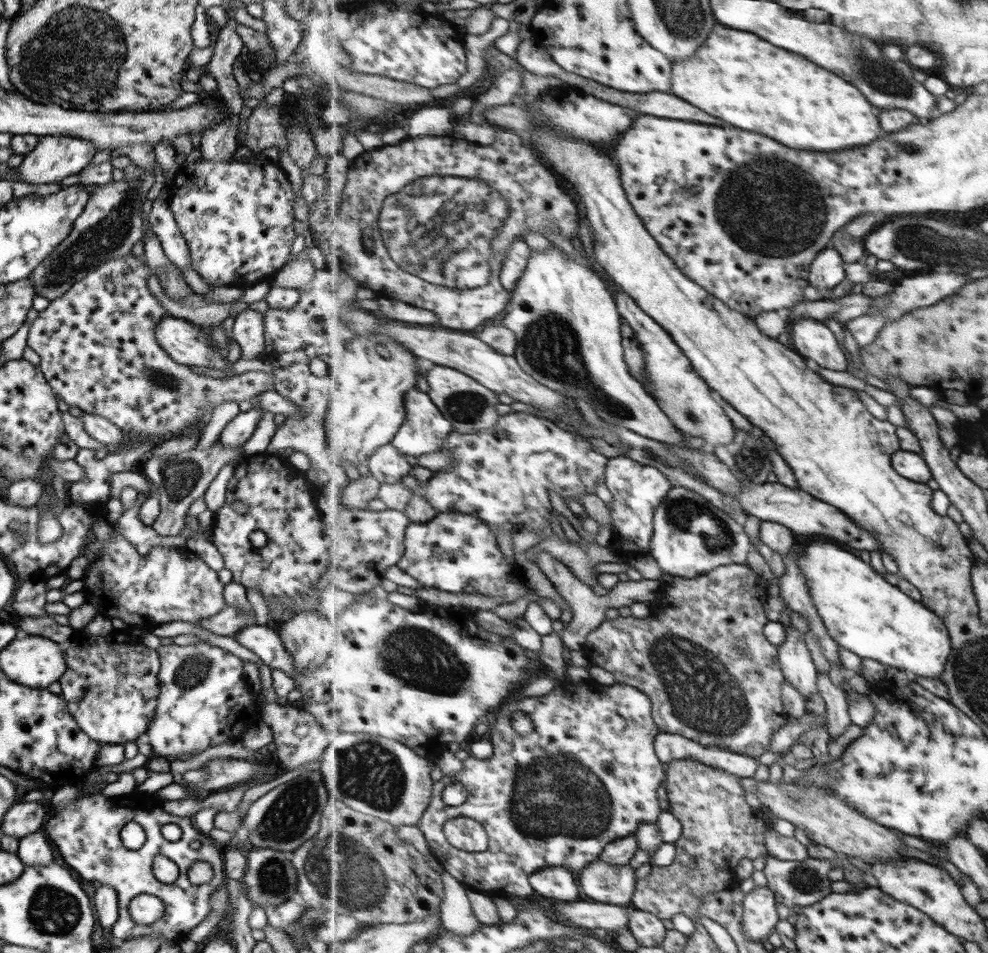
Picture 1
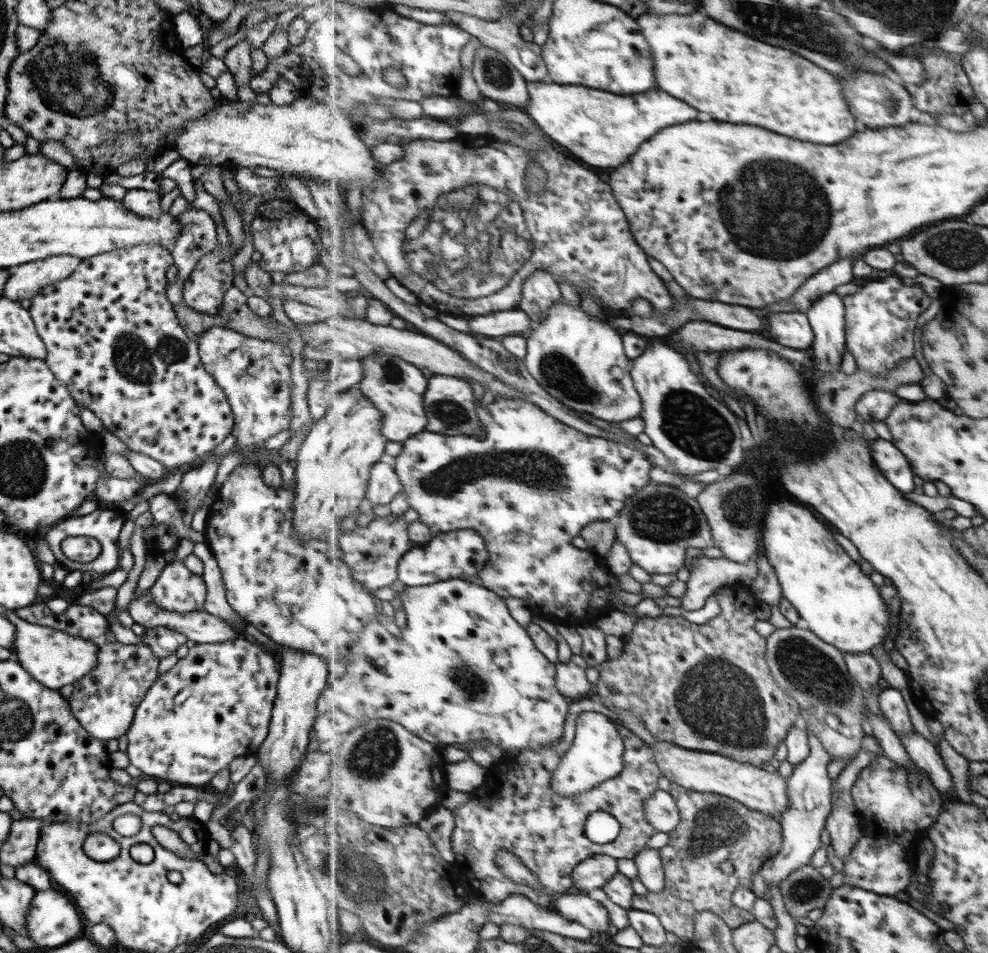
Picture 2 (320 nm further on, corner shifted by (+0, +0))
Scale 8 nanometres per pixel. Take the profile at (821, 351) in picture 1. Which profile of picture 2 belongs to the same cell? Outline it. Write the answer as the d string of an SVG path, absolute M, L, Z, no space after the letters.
M799 310L769 314L771 338L796 350L812 349L816 335L808 314Z

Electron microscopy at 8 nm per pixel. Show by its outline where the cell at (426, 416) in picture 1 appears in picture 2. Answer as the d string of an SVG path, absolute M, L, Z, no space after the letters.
M373 354L363 358L362 362L365 376L359 384L360 390L385 415L382 434L388 440L403 444L412 436L425 431L429 425L429 416L425 412L424 392L427 392L429 386L420 368L391 354Z

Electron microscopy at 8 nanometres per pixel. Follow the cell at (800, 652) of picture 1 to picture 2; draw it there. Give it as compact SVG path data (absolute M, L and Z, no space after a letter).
M806 728L811 745L811 754L801 764L794 765L794 773L788 778L789 808L781 816L784 844L780 854L762 866L760 873L765 876L767 885L781 885L802 866L811 865L813 855L823 847L821 834L826 830L827 819L833 810L832 786L834 779L829 778L827 766L832 756L826 751L823 743Z

